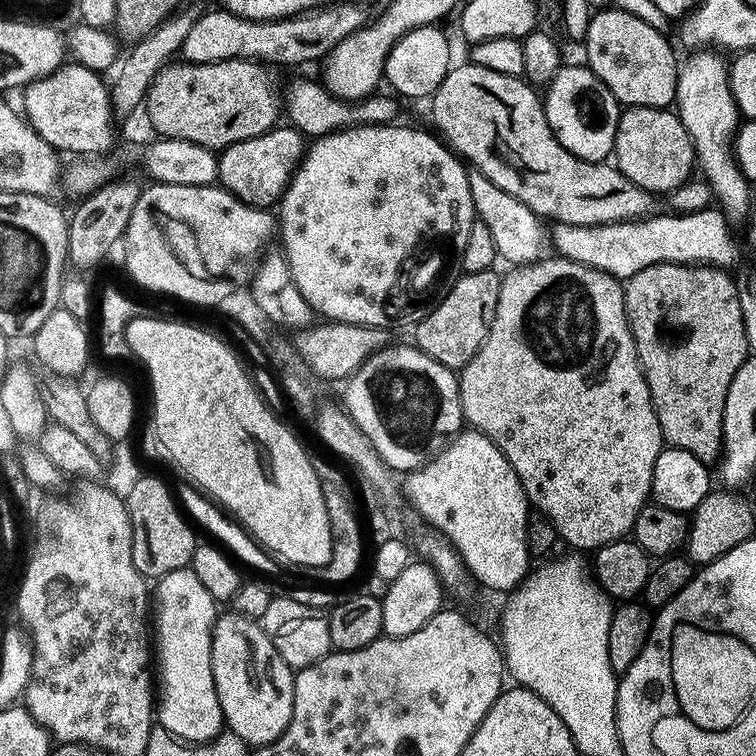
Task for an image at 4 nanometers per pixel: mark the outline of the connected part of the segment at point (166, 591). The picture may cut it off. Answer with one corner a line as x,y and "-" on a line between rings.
191,567
179,568
178,570
171,571
157,579
156,588
154,586
152,592
152,632
154,635
154,664
160,667
160,676
158,672
158,703
155,705
154,712
158,717
159,727
162,727
174,736
179,741
193,744
207,744
209,741
215,739
221,732
225,731
226,725
224,723
224,715
222,714
222,706
218,702
218,690
214,686
214,674
212,673
212,659
210,658
210,650
212,649
212,628
215,624
215,619
218,615
218,604
206,586
203,586
199,581
198,576
194,574

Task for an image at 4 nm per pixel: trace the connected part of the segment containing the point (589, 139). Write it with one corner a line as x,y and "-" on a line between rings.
576,64
569,68
568,65
561,66
553,80
546,85
542,99
546,122
550,122
554,138
558,138
558,142
562,142
570,154
595,164
607,161
613,155
622,105
591,68
579,68

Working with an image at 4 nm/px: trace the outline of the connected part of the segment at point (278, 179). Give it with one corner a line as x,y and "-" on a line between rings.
277,126
223,149
218,156
216,179
219,187
225,188
242,202
255,208
271,209
284,195
297,166
304,159
305,151
306,137
296,126

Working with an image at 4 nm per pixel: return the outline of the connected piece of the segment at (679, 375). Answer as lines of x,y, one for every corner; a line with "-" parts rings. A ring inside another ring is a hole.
655,264
638,270
624,284
626,318
665,445
690,450
694,458
709,466
719,461
724,447
722,410
726,406
726,390
730,390
738,366
750,356
738,302
740,290
728,274
711,264

